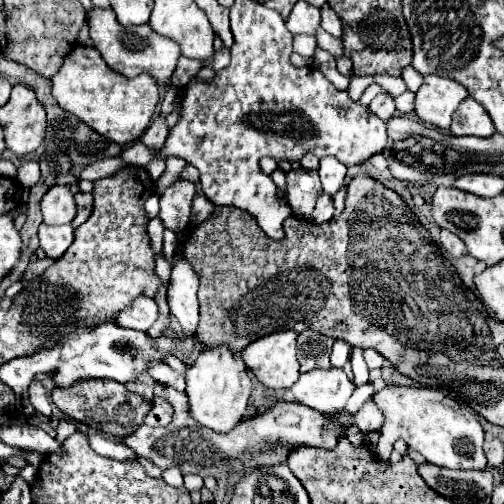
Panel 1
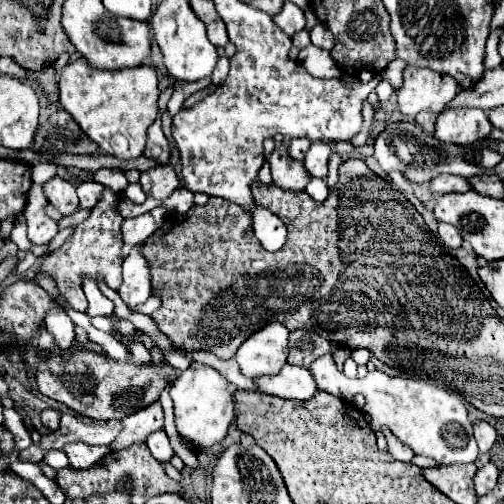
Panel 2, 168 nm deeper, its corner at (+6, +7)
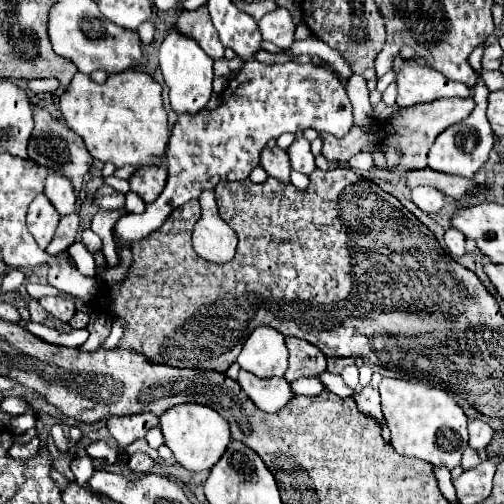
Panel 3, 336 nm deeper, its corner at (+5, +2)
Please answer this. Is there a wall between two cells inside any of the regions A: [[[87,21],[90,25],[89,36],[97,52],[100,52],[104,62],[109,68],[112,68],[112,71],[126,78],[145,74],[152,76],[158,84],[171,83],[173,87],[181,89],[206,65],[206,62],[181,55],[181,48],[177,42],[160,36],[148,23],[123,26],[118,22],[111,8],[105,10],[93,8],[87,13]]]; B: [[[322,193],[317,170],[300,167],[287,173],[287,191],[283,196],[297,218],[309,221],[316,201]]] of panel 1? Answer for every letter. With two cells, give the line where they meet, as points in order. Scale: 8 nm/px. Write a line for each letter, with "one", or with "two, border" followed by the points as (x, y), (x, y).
A: two, border (181, 55), (171, 74), (170, 82)
B: one

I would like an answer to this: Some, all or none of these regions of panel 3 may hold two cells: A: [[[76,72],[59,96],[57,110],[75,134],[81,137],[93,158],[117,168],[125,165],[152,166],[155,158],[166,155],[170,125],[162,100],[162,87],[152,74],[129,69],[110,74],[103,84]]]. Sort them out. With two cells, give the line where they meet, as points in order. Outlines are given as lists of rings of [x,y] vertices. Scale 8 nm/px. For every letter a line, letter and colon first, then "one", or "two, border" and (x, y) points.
A: one

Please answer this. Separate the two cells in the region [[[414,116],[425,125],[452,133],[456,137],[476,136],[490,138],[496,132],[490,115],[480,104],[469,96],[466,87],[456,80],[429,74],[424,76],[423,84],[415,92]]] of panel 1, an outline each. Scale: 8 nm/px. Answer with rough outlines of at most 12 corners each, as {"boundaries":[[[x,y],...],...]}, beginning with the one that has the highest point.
{"boundaries":[[[429,74],[414,116],[448,132],[469,95],[456,80]],[[468,95],[448,132],[490,138],[496,130],[484,106]]]}

